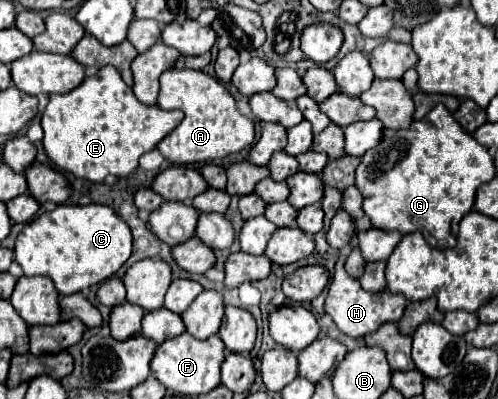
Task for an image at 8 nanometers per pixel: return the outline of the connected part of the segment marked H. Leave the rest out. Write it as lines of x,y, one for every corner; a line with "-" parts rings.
341,257
335,265
335,275
332,277
327,299
325,299
325,313
331,315
331,319
339,327
339,331
349,337
365,337
367,333
375,331
383,323
399,323
399,319
405,313
407,299
403,295
393,295
393,293
391,295
389,293
373,295
373,293
361,289
359,281
349,277
347,271
343,269
343,263
345,263
345,259

